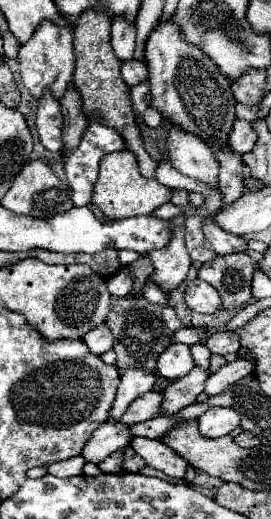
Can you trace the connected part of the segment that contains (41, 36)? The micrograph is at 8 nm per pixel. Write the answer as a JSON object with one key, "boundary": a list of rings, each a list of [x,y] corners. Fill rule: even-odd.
{"boundary":[[[42,20],[42,24],[36,28],[32,38],[24,42],[24,46],[18,52],[20,62],[20,76],[22,84],[30,90],[34,98],[40,98],[44,90],[52,90],[56,98],[62,98],[66,86],[72,82],[72,70],[74,70],[74,46],[72,46],[72,22],[66,26],[60,26],[52,20]]]}

